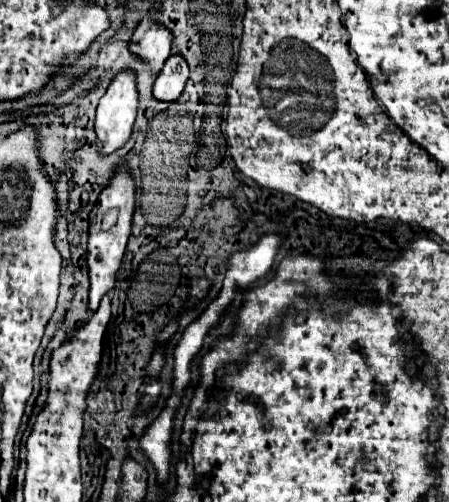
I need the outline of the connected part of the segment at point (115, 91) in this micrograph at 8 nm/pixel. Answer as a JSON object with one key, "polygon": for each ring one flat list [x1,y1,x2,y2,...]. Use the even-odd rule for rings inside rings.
{"polygon":[[120,70,110,82,106,94,100,98,96,110,96,134,102,144,102,152,110,154,124,146,130,138,138,112,136,74,132,70]]}

